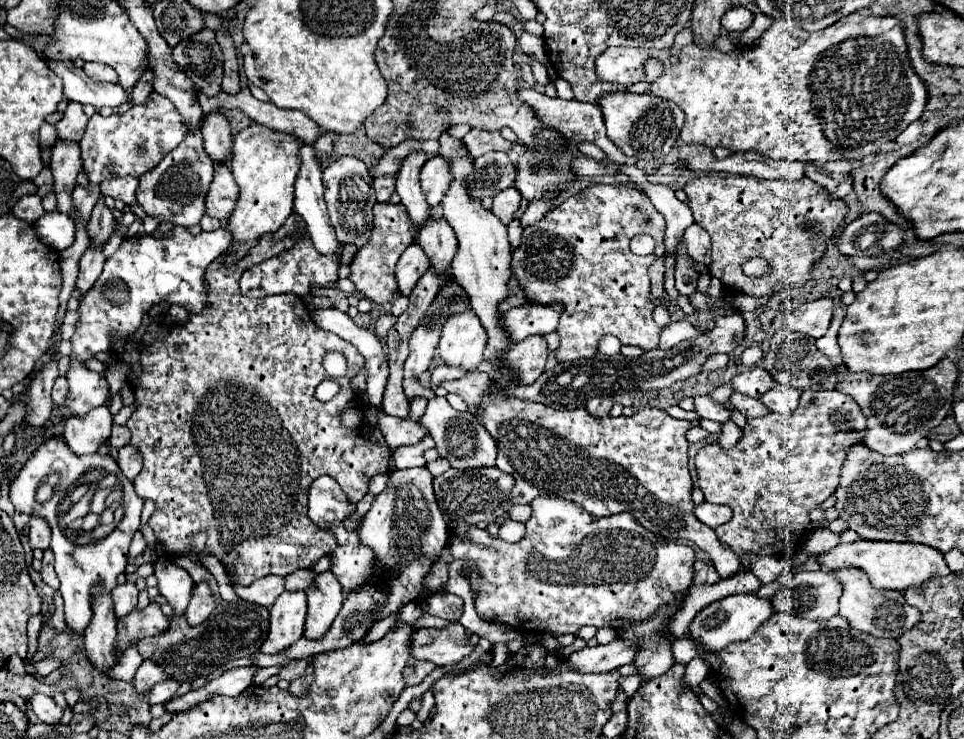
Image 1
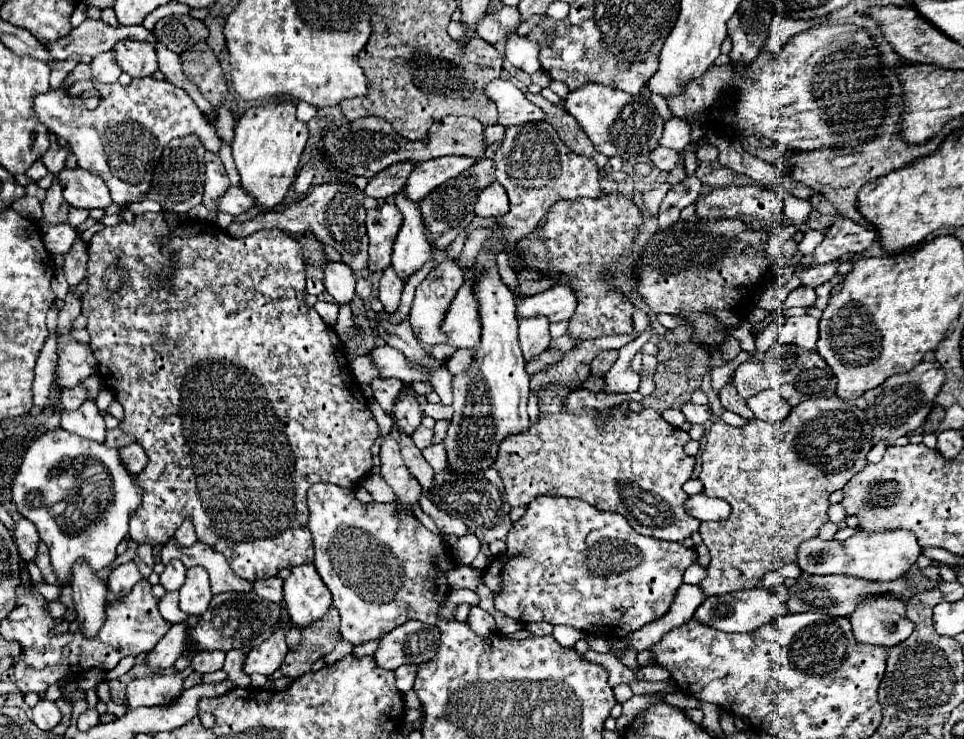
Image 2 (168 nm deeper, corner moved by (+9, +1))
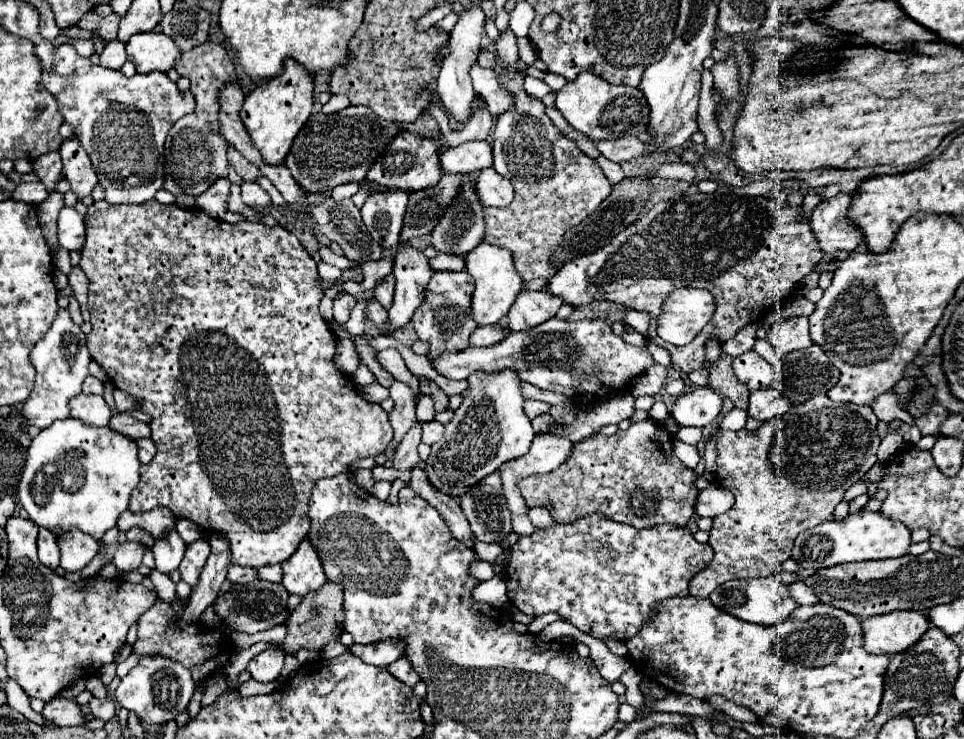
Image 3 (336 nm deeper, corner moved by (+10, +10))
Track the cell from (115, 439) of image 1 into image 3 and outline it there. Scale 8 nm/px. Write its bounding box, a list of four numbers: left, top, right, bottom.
[111,413,151,439]

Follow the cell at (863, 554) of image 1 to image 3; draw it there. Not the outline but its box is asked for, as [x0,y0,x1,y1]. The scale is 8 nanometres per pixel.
[791,511,911,569]

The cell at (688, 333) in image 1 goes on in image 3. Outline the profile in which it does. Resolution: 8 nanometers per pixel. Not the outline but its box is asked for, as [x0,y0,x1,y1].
[647,345,671,367]

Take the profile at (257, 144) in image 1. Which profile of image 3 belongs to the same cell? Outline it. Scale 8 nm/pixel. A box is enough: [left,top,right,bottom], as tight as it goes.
[241,59,313,165]

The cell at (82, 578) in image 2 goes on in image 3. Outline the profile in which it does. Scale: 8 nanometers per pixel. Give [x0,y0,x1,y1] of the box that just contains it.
[57,529,101,571]

